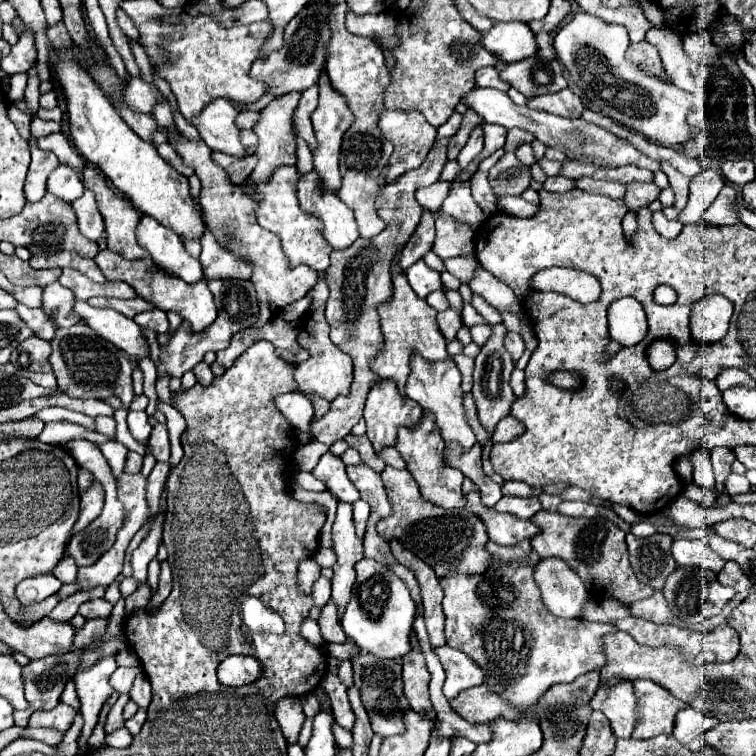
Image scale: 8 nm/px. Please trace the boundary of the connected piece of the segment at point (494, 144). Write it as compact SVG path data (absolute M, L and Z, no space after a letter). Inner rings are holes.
M484 123L482 125L482 129L484 129L484 139L486 139L486 143L484 143L484 153L470 165L470 171L468 171L468 175L472 175L474 171L476 171L476 167L478 167L478 161L480 159L484 159L484 157L488 157L488 155L492 155L496 149L500 149L502 145L504 145L504 141L506 141L506 129L504 127L500 127L500 125L490 125L490 123Z

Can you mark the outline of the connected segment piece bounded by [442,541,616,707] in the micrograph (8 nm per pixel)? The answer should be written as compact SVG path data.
M492 541L486 543L490 557L498 563L498 569L488 569L480 575L448 573L442 577L444 589L444 615L446 615L446 645L466 653L486 673L486 683L492 691L500 693L516 707L528 707L536 703L552 685L572 683L576 677L594 671L604 665L606 659L600 651L602 637L614 633L614 625L590 623L584 619L558 619L542 603L540 589L534 581L534 567L526 567L524 561L532 553L530 541L520 541L512 547L502 547Z

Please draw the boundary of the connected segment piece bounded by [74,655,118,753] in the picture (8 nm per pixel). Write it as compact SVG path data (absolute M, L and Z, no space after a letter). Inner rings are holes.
M102 655L94 665L86 667L74 675L76 693L80 699L80 713L84 717L84 727L78 737L78 747L82 753L88 751L88 739L98 723L98 713L100 713L102 705L114 693L108 679L116 671L116 667L118 665L116 665L114 655Z

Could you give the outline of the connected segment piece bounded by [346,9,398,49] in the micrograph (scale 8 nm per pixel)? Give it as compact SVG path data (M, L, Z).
M348 9L348 13L346 13L346 27L354 35L362 35L362 37L378 35L388 49L396 47L396 39L398 37L396 37L396 19L394 19L394 15L388 15L388 13L356 15L356 13L352 13Z

